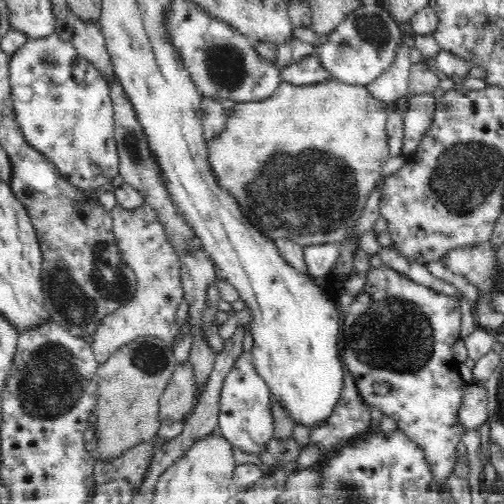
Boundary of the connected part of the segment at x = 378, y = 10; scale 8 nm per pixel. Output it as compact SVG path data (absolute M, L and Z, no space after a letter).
M374 2L350 12L346 19L318 46L314 54L333 78L354 85L369 85L394 63L397 49L403 44L402 30L392 16Z

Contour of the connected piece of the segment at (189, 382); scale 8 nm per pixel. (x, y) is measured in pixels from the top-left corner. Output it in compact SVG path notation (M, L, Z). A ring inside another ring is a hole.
M189 360L176 364L176 370L159 400L158 418L162 420L186 419L197 402L197 386Z

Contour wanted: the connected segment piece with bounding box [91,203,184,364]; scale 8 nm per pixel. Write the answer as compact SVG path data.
M144 203L134 210L116 205L109 213L118 250L126 265L134 271L137 289L130 302L103 318L95 330L91 347L99 364L106 362L121 346L141 336L156 337L174 348L181 328L176 323L176 311L184 298L180 256L170 244L156 211Z

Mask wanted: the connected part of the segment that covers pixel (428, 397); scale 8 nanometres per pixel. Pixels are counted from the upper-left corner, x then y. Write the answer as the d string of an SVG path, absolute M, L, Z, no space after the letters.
M385 265L372 268L366 275L364 290L355 295L352 304L346 308L341 326L344 364L354 377L362 403L368 410L378 408L382 414L392 417L397 428L424 449L435 481L444 488L457 463L456 446L464 434L457 414L463 401L463 390L468 384L457 374L458 362L453 351L454 344L460 339L460 303L458 299L418 284Z

